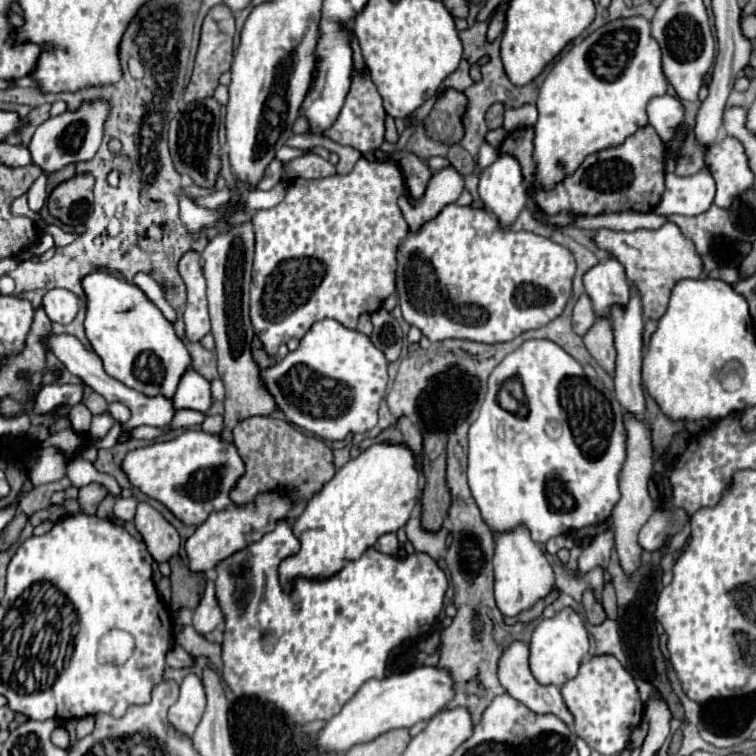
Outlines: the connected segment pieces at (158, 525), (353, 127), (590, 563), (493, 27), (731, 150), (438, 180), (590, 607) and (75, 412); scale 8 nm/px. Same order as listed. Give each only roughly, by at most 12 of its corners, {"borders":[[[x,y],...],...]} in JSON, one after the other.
{"borders":[[[141,502],[133,520],[157,564],[179,552],[177,530]],[[369,70],[323,134],[363,154],[383,144],[385,110]],[[597,534],[579,556],[579,576],[607,566],[615,538]],[[505,6],[489,22],[487,42],[493,42],[505,24]],[[725,136],[705,152],[717,184],[713,204],[729,208],[755,184],[737,138]],[[453,166],[433,172],[423,198],[398,205],[415,230],[463,192],[463,176]],[[585,592],[583,606],[587,620],[599,624],[605,620],[605,610],[595,602],[591,592]],[[75,404],[67,416],[77,434],[89,430],[91,412],[85,404]]]}

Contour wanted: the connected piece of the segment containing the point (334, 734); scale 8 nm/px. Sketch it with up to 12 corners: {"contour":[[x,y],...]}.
{"contour":[[439,666],[367,680],[317,734],[347,752],[431,720],[455,696]]}

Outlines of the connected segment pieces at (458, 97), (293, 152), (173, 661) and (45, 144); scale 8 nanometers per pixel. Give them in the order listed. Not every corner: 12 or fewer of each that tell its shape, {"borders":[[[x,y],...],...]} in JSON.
{"borders":[[[445,88],[425,118],[427,134],[445,144],[463,136],[463,92]],[[283,146],[277,150],[275,160],[287,166],[293,158],[301,156],[303,150]],[[175,644],[167,652],[167,666],[191,666],[193,658]],[[81,102],[43,122],[33,164],[55,172],[93,158],[111,104]]]}

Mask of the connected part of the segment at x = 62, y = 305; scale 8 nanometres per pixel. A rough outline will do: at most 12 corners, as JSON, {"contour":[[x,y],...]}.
{"contour":[[63,288],[43,296],[43,310],[51,322],[69,324],[81,302]]}

